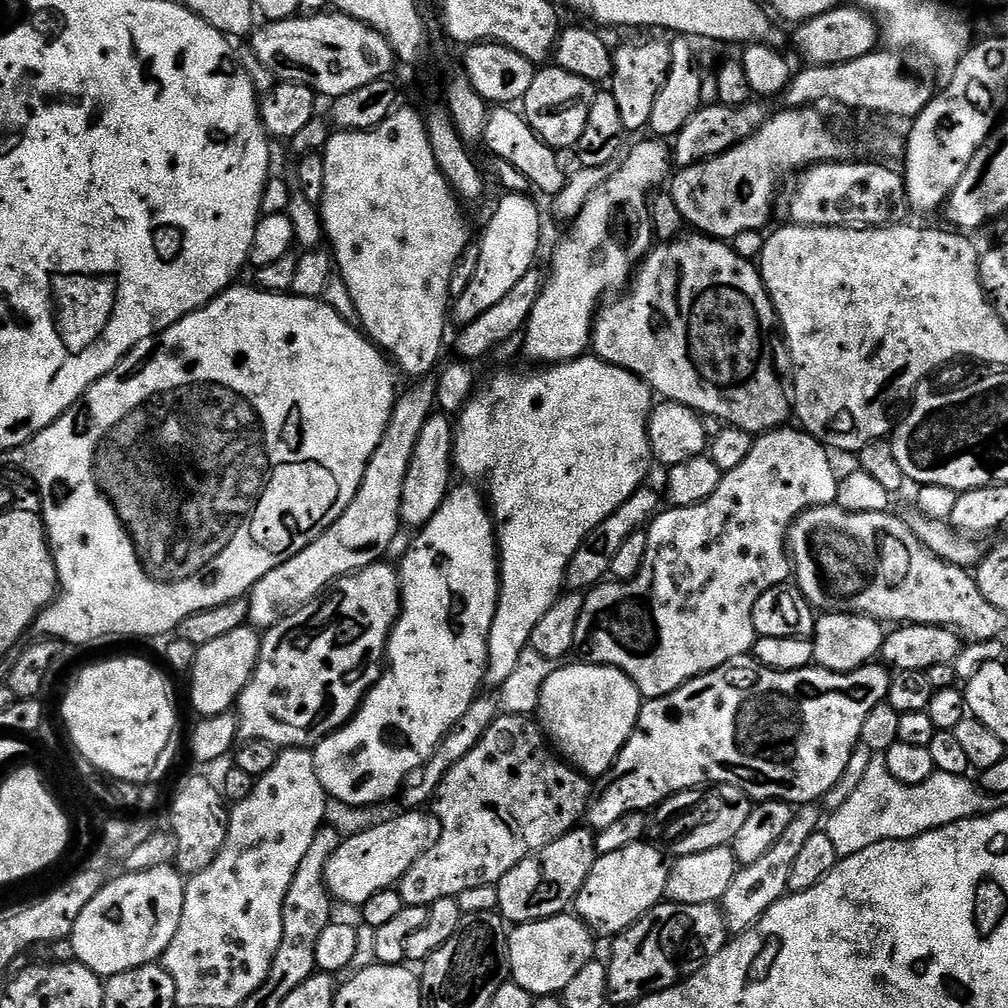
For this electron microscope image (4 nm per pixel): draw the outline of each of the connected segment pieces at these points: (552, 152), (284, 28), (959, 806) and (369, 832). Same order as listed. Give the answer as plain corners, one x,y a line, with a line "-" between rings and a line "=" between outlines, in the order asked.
496,106
489,111
484,122
484,135
482,144
485,144
491,155
502,158
514,166
514,170
526,174
529,185
533,189
545,192
548,198
554,197
563,188
565,179
565,169
560,169
560,160
557,149
552,148
538,135
528,123
523,115
512,106
=
335,10
327,11
261,23
250,36
257,62
270,75
276,76
272,78
277,81
305,84
327,98
350,94
350,90
358,90
358,86
366,86
366,82
385,79
394,65
394,57
384,35
352,16
=
872,758
856,789
845,798
844,805
826,825
837,857
853,856
866,850
866,846
874,846
883,840
912,840
935,828
972,820
1001,807
999,795
985,792
977,781
975,784
968,779
967,775
954,776
933,771
932,776
918,786
897,784
889,776
883,759
=
404,810
391,820
373,823
352,837
341,839
338,850
330,858
324,871
324,883
329,893
341,904
361,905
378,890
399,885
400,879
414,866
414,862
427,850
434,839
434,824
420,810

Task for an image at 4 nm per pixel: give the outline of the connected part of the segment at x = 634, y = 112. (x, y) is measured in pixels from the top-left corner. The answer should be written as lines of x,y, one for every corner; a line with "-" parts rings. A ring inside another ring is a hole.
628,40
617,48
615,45
611,53
610,91
618,108
620,123
625,129
648,128
649,110
653,106
657,87
664,83
671,57
671,47
660,40

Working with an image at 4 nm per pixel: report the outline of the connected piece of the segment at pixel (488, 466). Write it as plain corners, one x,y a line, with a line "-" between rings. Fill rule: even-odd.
585,354
575,360
565,360
563,364
553,364
541,367
536,372
500,372
485,388
477,387
474,395
460,409
458,419
454,424
452,437
452,462
457,473
465,476
465,481
484,480
488,476
487,503
490,505
490,515
494,525
498,559
500,561
500,596
496,599
496,616
488,631
488,666
484,670
485,685
499,686
510,678
514,666
518,666
518,658
529,647
532,631
549,612
561,595
564,583
564,571
568,568
570,558
578,550
578,546
587,536
602,523
622,502
630,499
645,483
650,465
650,449
648,446
648,414
654,407
654,393
645,381
640,380
632,372
608,364
595,354

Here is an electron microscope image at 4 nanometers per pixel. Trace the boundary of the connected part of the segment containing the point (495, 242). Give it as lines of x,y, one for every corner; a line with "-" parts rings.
511,194
501,195
501,200
497,202
496,209
492,212
492,217
488,220
488,225
484,228
484,237
480,240
480,253
476,256
476,269
472,272
472,277
468,280
468,285
460,292
460,297
455,297
450,308
450,316
457,320
457,325
463,326
474,322
490,306
502,302
510,290
518,283
518,278
525,276
527,272
533,271
536,260
536,251
540,248
540,212
536,209
536,204
531,200
531,195
513,196

